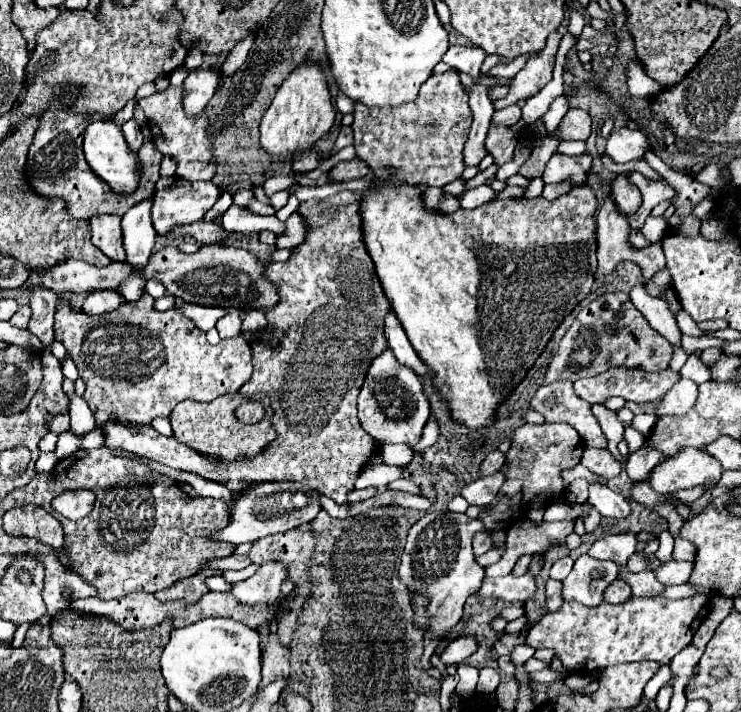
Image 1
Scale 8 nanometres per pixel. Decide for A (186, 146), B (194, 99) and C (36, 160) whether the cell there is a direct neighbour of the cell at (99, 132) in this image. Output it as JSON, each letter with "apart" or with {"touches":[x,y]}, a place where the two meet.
{"A":"apart","B":"apart","C":{"touches":[101,177]}}

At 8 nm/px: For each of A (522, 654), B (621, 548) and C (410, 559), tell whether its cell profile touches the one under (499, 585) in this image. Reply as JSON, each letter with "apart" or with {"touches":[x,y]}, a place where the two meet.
{"A":"apart","B":"apart","C":{"touches":[481,585]}}

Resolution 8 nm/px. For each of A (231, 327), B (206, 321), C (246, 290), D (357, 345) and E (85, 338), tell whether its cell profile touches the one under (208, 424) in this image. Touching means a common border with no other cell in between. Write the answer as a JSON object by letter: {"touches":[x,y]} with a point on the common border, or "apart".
{"A":"apart","B":"apart","C":"apart","D":{"touches":[239,459]},"E":{"touches":[200,401]}}

